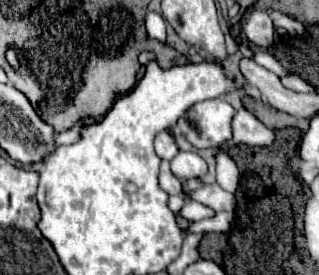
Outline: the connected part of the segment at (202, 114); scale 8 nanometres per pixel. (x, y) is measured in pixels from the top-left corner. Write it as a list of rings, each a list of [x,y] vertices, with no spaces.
[[[206,99],[192,105],[180,119],[182,135],[198,149],[220,147],[232,137],[230,121],[234,109],[224,99]]]

